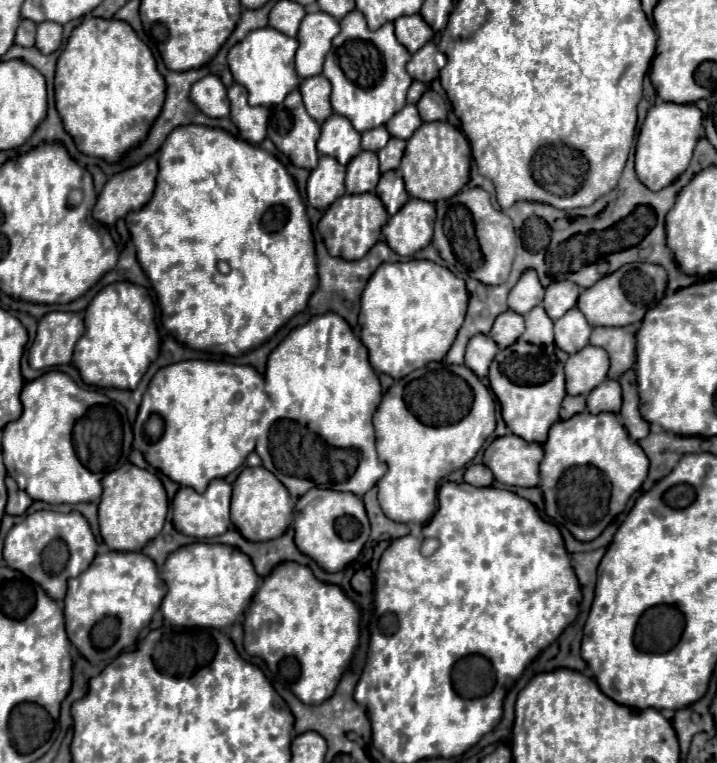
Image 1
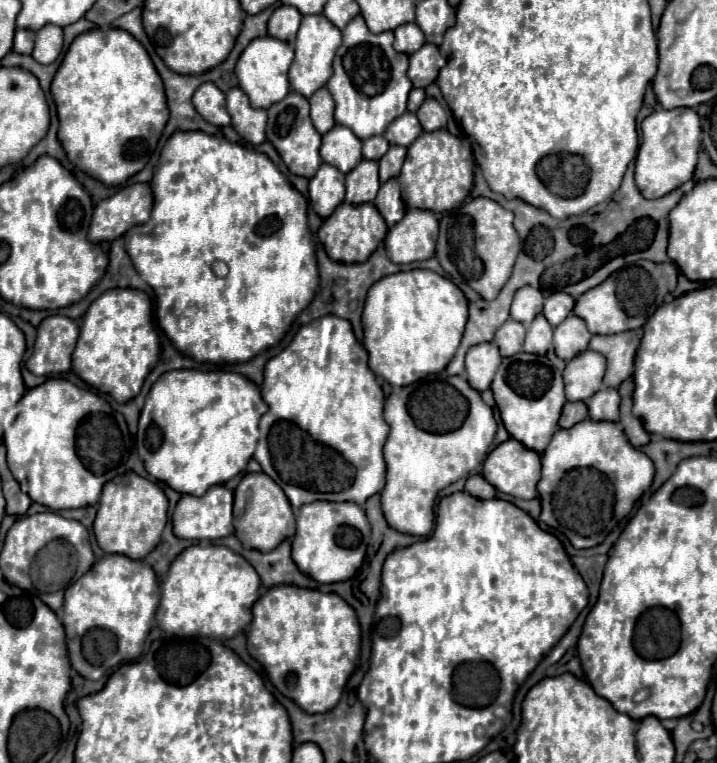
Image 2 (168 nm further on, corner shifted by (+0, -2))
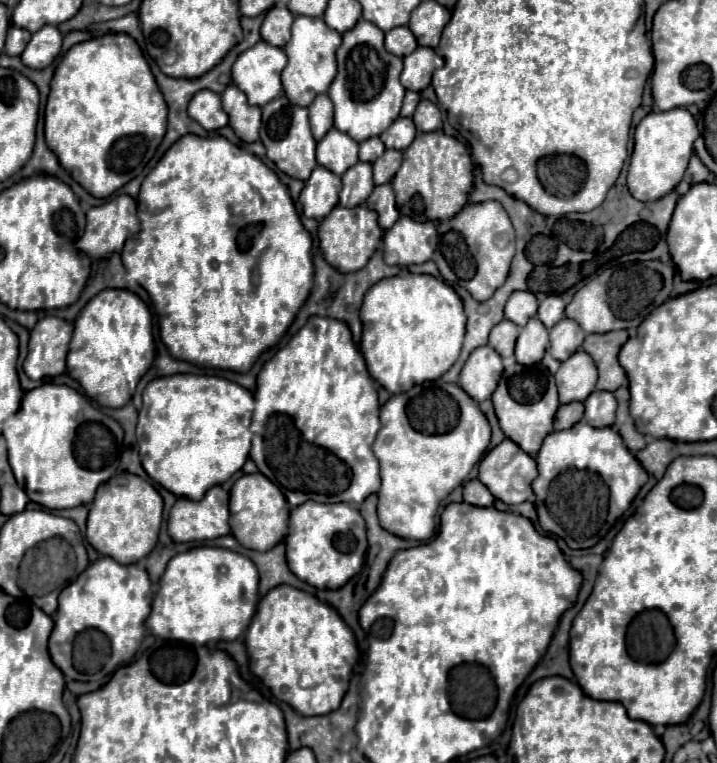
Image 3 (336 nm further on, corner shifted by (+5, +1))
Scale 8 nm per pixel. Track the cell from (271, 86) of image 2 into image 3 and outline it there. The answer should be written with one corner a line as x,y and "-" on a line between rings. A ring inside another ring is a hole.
261,40
239,54
233,64
233,82
247,94
251,104
263,106
283,92
281,72
285,64
285,52

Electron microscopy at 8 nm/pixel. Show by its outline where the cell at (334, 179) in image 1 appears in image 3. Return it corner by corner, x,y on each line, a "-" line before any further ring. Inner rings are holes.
317,166
311,178
305,182
301,190
301,204
303,204
303,214
307,218
323,220
331,208
337,206
339,202
339,188
341,188
341,178
327,170
325,166

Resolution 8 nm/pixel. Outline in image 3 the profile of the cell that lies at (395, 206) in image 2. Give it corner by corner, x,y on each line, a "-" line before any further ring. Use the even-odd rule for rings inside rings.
381,184
377,186
371,196
367,198
367,206
377,212
379,216
379,226
383,230
391,228
391,224
395,224
395,220
399,218
399,210
397,210
397,204
395,204
395,194
393,194
393,188
391,184

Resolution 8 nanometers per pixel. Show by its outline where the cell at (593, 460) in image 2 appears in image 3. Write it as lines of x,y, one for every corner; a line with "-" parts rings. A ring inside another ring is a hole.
579,420
569,430
545,436
537,454
539,476
533,480
539,526
563,538
569,548
595,546
629,508
649,474
611,428
593,428

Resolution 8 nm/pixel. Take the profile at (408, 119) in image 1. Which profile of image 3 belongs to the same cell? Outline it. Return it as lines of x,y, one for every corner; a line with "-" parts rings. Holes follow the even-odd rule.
399,116
381,136
385,148
395,148
395,150
405,150
411,140
415,140
415,124
411,118

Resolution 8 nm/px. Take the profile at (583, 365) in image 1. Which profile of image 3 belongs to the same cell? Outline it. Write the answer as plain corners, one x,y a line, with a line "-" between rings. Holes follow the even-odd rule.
579,350
575,352
575,356
561,362
555,374
555,380
557,380
561,404
573,402
573,400
583,402
595,390
595,384
597,384
595,362
591,360
591,356
587,356
587,352

